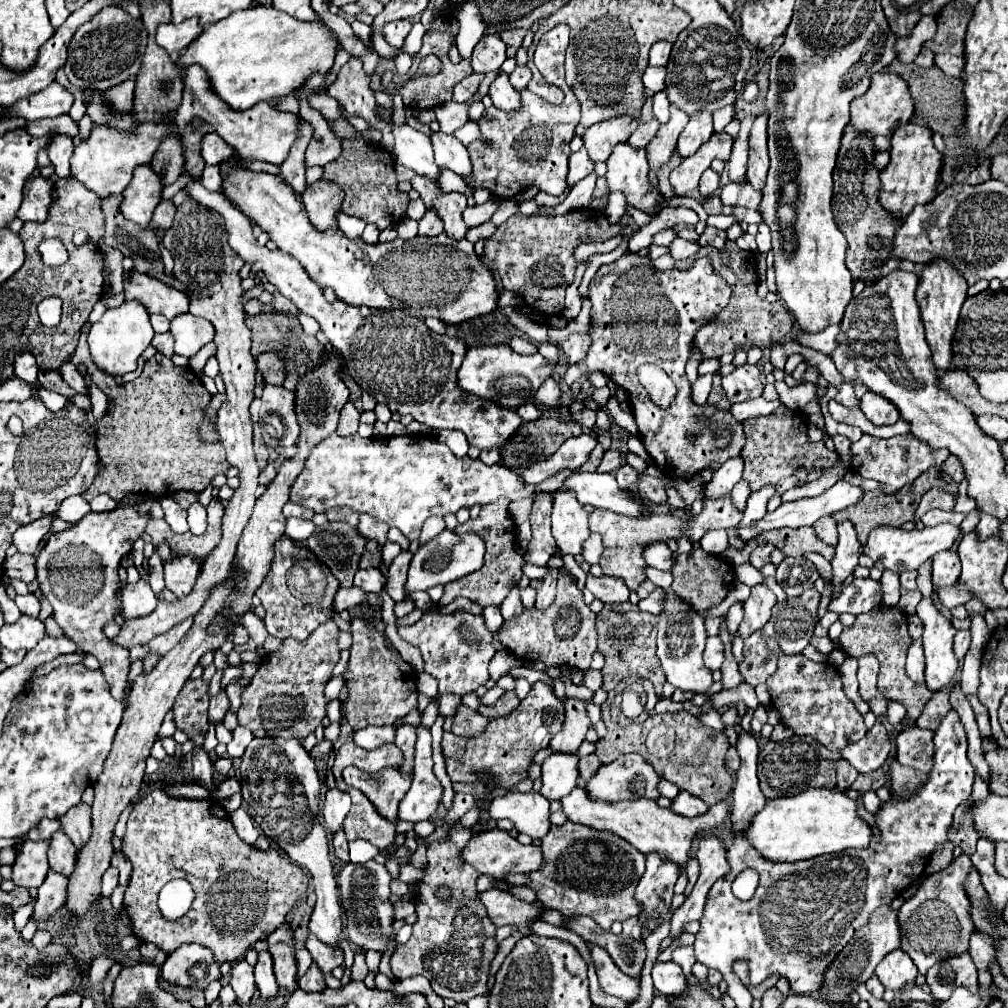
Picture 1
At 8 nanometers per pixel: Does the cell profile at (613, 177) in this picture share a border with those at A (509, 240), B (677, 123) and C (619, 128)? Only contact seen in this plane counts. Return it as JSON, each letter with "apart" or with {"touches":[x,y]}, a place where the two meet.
{"A":{"touches":[595,210]},"B":{"touches":[649,169]},"C":{"touches":[614,148]}}

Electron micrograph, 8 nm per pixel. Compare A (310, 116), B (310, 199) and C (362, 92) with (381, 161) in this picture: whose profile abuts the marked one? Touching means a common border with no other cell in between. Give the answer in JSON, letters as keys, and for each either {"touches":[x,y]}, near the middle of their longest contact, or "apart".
{"A":{"touches":[338,156]},"B":{"touches":[339,186]},"C":{"touches":[384,147]}}

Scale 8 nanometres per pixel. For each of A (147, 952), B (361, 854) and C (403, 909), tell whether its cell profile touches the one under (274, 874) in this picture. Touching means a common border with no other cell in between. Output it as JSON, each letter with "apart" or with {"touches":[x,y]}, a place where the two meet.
{"A":{"touches":[156,945]},"B":"apart","C":"apart"}

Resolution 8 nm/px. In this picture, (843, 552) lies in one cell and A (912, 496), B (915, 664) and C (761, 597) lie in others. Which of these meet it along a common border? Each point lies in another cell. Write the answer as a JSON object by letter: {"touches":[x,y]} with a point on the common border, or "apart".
{"A":{"touches":[854,529]},"B":"apart","C":"apart"}

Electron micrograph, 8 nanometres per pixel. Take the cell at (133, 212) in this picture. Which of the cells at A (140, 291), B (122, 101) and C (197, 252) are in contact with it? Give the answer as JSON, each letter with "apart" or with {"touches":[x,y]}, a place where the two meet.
{"A":"apart","B":"apart","C":"apart"}

